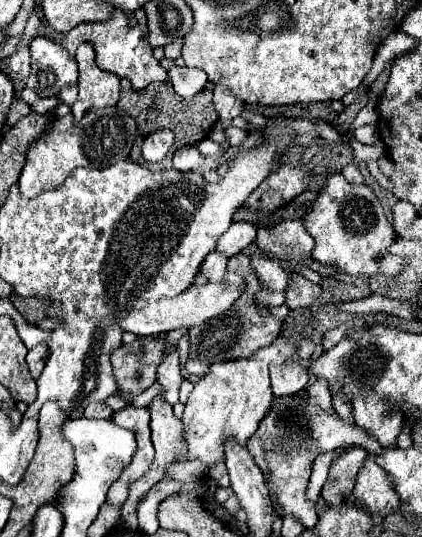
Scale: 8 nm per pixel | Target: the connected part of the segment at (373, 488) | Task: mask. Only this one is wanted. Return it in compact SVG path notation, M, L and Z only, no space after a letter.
M368 455L362 471L358 473L354 497L370 511L378 515L388 515L400 507L398 493L394 491L392 479L386 471L378 469L374 463L374 455Z

